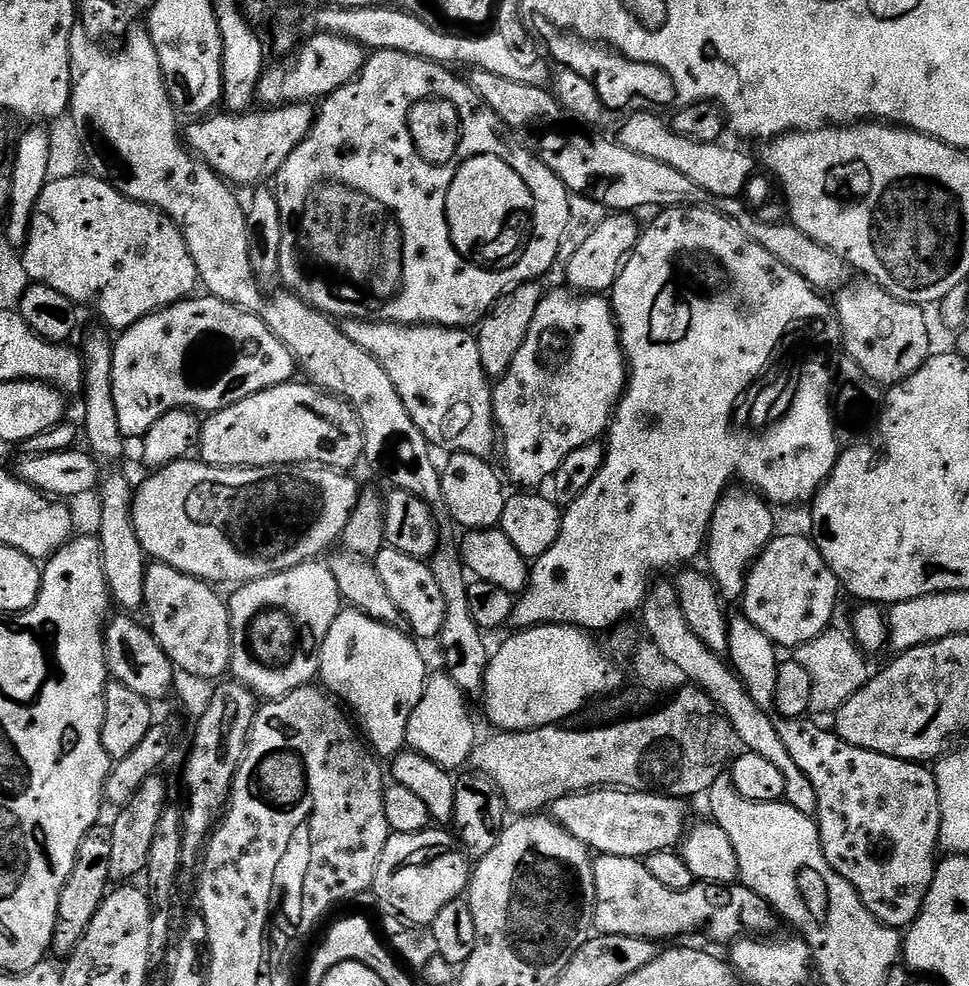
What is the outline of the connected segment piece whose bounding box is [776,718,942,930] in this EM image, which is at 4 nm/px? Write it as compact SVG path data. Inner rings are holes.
M780 718L776 720L776 729L780 737L782 737L782 742L786 745L786 750L790 750L790 758L794 758L794 763L798 765L798 770L802 770L802 774L806 774L806 778L810 778L810 782L814 786L814 794L816 795L815 819L820 826L820 841L822 842L822 850L824 851L826 862L830 862L832 869L842 878L846 878L846 882L850 882L850 886L854 886L854 890L862 898L866 910L870 910L870 914L874 914L874 918L878 918L886 926L897 930L911 928L912 923L920 917L924 899L930 890L930 882L934 882L934 874L936 873L938 863L936 852L938 853L940 848L942 806L940 805L935 771L920 762L899 760L893 756L878 754L858 746L850 746L850 742L846 742L842 737L837 736L835 731L828 729L827 732L822 725L815 724L812 718L801 718L798 720Z

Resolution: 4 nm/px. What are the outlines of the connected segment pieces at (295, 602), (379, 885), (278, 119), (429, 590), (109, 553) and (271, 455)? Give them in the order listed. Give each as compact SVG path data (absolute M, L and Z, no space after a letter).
M309 562L261 580L249 580L227 601L228 621L232 627L231 675L261 701L281 700L294 690L309 687L317 679L320 647L324 645L326 634L330 634L330 626L334 626L334 618L342 611L338 582L331 567L320 563Z
M432 826L423 832L393 832L378 862L374 893L384 908L398 910L410 922L430 926L442 914L442 906L450 906L467 893L473 871L469 853L448 830Z
M305 102L302 104L285 104L283 106L272 106L267 110L260 110L264 112L256 112L257 110L250 110L245 114L223 114L224 116L213 115L211 118L200 118L195 122L189 123L186 128L186 143L195 155L199 156L204 163L210 165L211 168L220 176L221 180L227 182L229 185L237 186L236 184L252 184L251 186L260 186L265 182L271 181L280 173L280 168L286 162L286 158L290 158L290 154L294 151L302 141L306 139L312 132L312 126L316 122L318 115L317 109L311 103Z
M385 546L375 556L374 563L378 570L378 578L382 578L394 606L398 606L400 615L406 624L408 620L409 626L407 627L421 641L435 641L439 637L446 618L446 598L442 598L442 589L438 587L438 581L435 580L431 567L421 557L399 552L391 546Z
M112 472L108 477L101 479L98 484L100 492L100 532L98 539L102 550L102 562L104 563L104 573L108 590L112 593L112 599L117 605L121 604L121 609L144 608L144 595L146 594L146 574L148 573L149 557L146 555L142 542L138 542L138 534L134 530L132 521L132 498L134 495L134 484L131 484L120 472Z
M307 382L279 384L265 392L250 394L234 406L211 413L203 421L198 445L199 459L215 468L266 468L271 465L317 465L348 470L364 455L364 425L347 400L333 396Z

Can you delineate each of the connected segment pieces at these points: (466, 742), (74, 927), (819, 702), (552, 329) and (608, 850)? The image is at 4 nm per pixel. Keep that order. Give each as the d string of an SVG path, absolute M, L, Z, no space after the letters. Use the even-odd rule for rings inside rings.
M429 675L422 698L418 706L414 706L414 714L410 714L407 747L411 751L421 752L423 756L443 768L463 769L471 761L472 752L478 743L476 724L468 713L468 703L470 703L469 697L453 682L451 676Z
M104 822L95 824L86 838L82 838L82 846L78 846L76 865L70 878L66 878L66 886L60 895L58 918L52 935L51 951L57 952L61 958L71 956L110 891L110 857L113 847L112 829Z
M829 626L825 632L818 634L810 642L806 642L801 648L795 649L794 659L810 674L812 689L810 690L810 709L815 712L828 712L835 714L843 704L850 702L862 686L870 678L865 653L859 644L847 631L844 632L837 626Z
M572 290L564 292L552 292L544 294L540 304L534 312L533 321L530 322L525 341L522 342L522 350L518 350L518 355L514 357L514 362L510 362L510 370L495 385L492 393L492 409L496 415L496 426L499 439L504 444L504 464L508 467L507 479L513 480L516 484L521 484L521 489L536 490L544 479L555 477L558 466L566 458L566 454L574 454L578 446L595 444L607 433L608 425L612 422L612 414L620 402L621 396L628 382L628 362L624 355L624 347L620 345L620 329L616 326L616 316L612 312L611 303L600 294L577 294Z
M597 788L591 792L575 792L573 796L558 798L550 806L550 815L593 853L602 856L646 858L655 852L675 849L683 841L690 824L688 804L687 799L678 796L661 796L658 792L630 792L619 788Z

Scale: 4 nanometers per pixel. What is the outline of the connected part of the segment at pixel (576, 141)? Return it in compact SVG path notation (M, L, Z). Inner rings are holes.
M544 132L534 143L541 162L568 187L569 193L585 196L616 214L632 214L635 208L678 208L704 206L710 197L706 190L694 186L686 174L654 158L646 158L615 139L587 136L584 132Z

